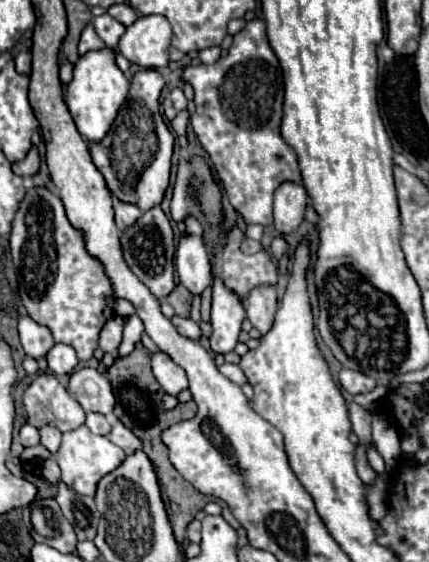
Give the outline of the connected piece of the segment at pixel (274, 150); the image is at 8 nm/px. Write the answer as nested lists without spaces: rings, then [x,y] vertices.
[[[261,18],[251,20],[239,34],[233,36],[233,44],[229,48],[229,54],[225,58],[221,58],[219,62],[207,66],[207,64],[199,64],[199,66],[187,66],[183,70],[183,82],[193,86],[195,92],[195,114],[191,116],[191,126],[197,134],[197,140],[201,142],[203,150],[209,154],[209,160],[213,164],[215,174],[219,176],[219,180],[223,182],[223,190],[229,198],[229,202],[233,204],[233,208],[237,208],[237,212],[245,218],[247,224],[271,224],[273,222],[273,192],[277,190],[277,184],[285,182],[285,180],[293,180],[293,182],[301,182],[301,172],[297,168],[297,156],[293,156],[293,148],[289,148],[289,144],[285,144],[285,140],[281,140],[281,132],[277,132],[277,128],[281,126],[281,100],[283,100],[283,74],[281,74],[281,66],[277,56],[273,54],[269,42],[267,42],[267,34],[265,34],[265,22]]]

